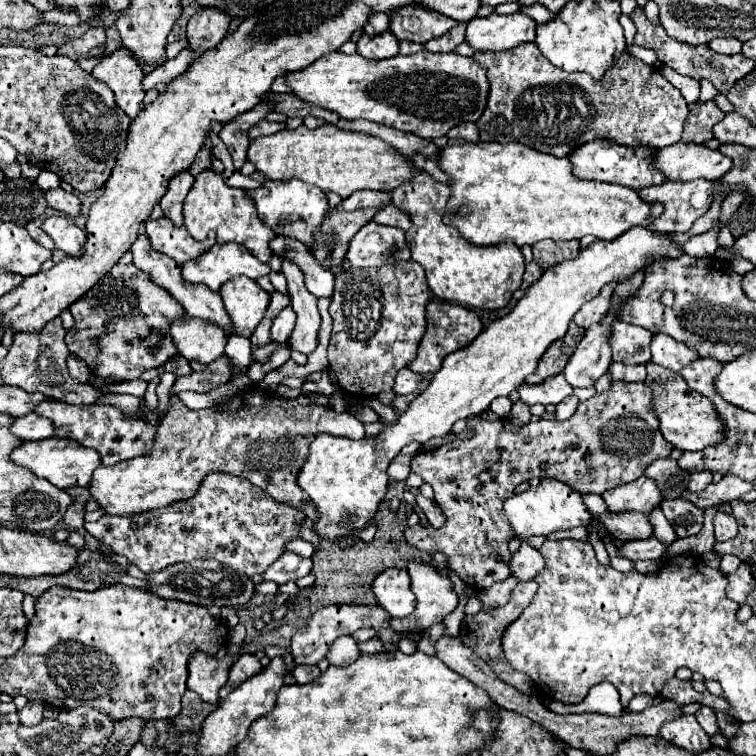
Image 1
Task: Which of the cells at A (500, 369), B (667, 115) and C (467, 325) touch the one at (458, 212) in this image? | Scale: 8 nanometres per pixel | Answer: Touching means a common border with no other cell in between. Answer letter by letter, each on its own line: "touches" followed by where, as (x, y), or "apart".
A: touches (623, 232)
B: touches (526, 146)
C: apart

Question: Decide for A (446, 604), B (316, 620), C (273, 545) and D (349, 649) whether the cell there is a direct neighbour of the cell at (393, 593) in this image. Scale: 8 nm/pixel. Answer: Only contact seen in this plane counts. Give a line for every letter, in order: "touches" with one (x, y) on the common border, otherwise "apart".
A: touches (414, 596)
B: touches (385, 610)
C: apart
D: apart

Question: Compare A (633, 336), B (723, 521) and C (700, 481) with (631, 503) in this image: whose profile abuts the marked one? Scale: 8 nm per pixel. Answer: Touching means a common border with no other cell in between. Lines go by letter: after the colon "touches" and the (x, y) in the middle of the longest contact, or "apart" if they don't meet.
A: apart
B: apart
C: apart

